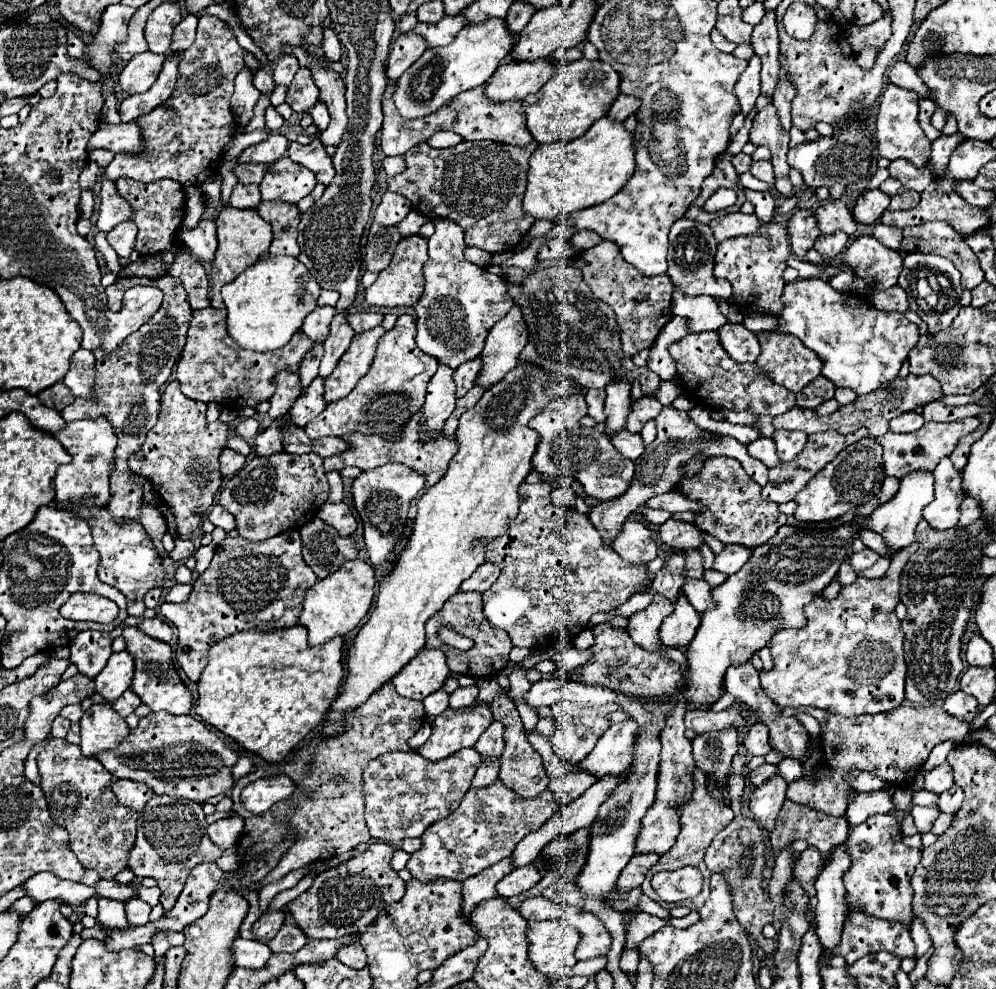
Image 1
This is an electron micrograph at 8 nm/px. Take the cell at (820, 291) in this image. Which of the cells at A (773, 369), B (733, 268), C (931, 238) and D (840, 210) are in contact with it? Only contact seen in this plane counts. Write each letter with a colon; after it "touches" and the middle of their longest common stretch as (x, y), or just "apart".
A: touches (803, 345)
B: touches (780, 301)
C: apart
D: apart

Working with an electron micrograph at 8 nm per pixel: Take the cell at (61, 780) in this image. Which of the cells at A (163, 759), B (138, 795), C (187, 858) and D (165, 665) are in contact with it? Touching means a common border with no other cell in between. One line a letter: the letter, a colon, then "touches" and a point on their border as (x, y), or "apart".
A: touches (103, 766)
B: touches (119, 802)
C: touches (135, 840)
D: apart

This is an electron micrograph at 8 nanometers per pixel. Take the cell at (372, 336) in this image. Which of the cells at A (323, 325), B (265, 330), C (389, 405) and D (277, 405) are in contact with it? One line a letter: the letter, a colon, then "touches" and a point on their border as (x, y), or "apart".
A: apart
B: apart
C: touches (365, 374)
D: apart

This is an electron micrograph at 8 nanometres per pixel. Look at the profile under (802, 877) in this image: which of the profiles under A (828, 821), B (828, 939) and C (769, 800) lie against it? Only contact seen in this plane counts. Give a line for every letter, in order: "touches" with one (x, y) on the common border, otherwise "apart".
A: touches (819, 854)
B: touches (815, 888)
C: apart

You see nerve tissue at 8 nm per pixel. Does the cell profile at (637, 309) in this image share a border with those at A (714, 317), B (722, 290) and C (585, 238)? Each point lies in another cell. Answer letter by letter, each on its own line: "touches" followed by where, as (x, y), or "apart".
A: touches (671, 301)
B: touches (671, 280)
C: touches (590, 247)

